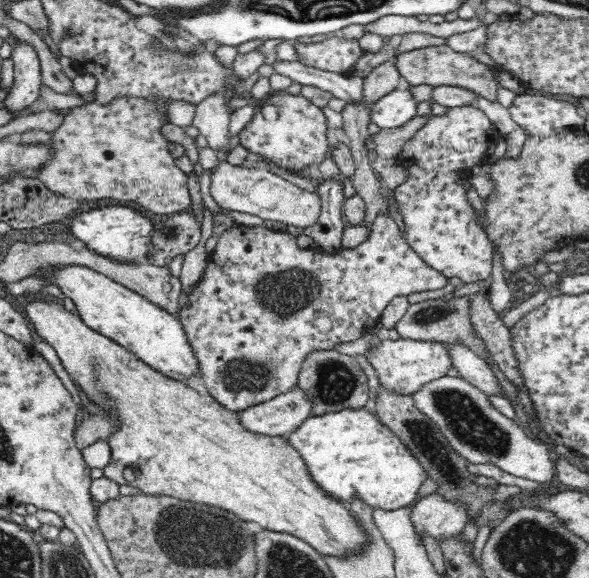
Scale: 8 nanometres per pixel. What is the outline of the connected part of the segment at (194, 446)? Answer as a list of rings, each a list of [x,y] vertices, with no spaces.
[[[30,297],[21,307],[22,312],[29,317],[30,323],[33,323],[37,333],[41,336],[43,341],[47,341],[53,349],[55,349],[65,371],[69,373],[73,379],[75,386],[80,390],[81,394],[95,401],[97,406],[107,408],[106,399],[113,401],[113,406],[118,412],[118,419],[120,421],[120,430],[117,430],[108,441],[111,446],[112,458],[107,467],[103,468],[104,475],[109,479],[119,483],[120,485],[133,485],[139,487],[143,493],[147,495],[162,495],[174,497],[180,500],[197,502],[208,506],[221,508],[229,511],[230,514],[235,514],[241,521],[255,522],[261,529],[281,532],[284,534],[291,534],[308,543],[313,549],[317,550],[323,557],[333,556],[337,558],[346,558],[347,556],[354,556],[355,554],[362,554],[364,549],[368,546],[370,539],[366,529],[362,527],[356,515],[352,513],[347,503],[343,503],[340,499],[333,497],[327,493],[322,487],[312,478],[308,467],[305,465],[305,460],[302,459],[301,454],[289,443],[286,436],[281,435],[265,435],[263,433],[255,433],[250,429],[245,429],[245,426],[240,422],[240,414],[230,411],[222,407],[211,394],[200,395],[193,388],[183,384],[183,382],[167,377],[164,373],[153,369],[142,360],[139,360],[136,355],[133,355],[127,348],[115,343],[112,339],[93,331],[87,327],[79,315],[75,311],[67,311],[63,306],[57,303],[46,303],[39,297]]]

